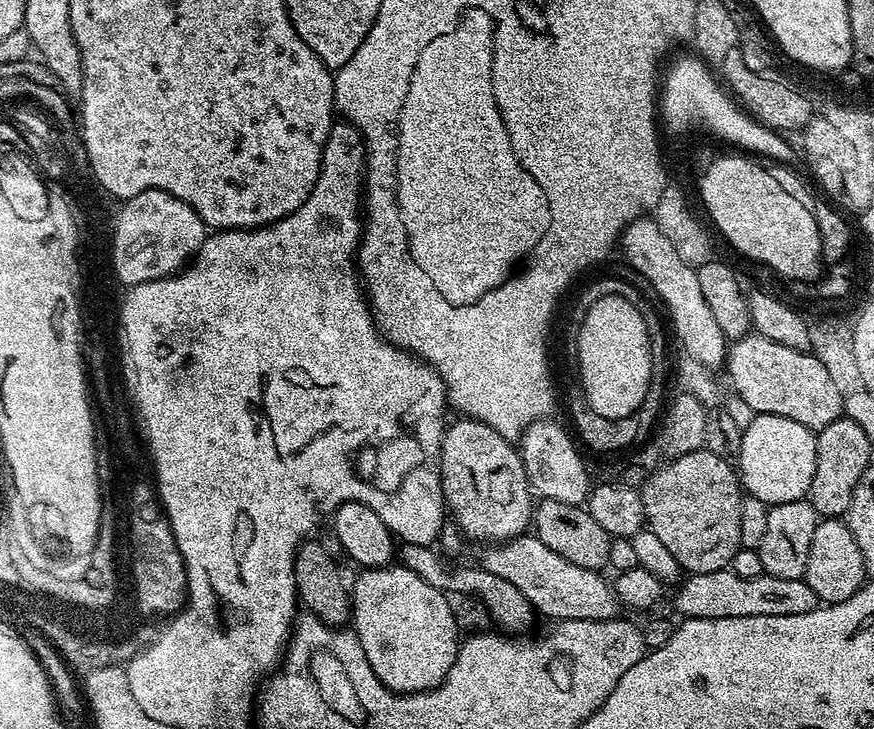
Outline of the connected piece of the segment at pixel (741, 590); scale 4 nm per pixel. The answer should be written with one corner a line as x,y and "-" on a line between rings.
730,570
689,575
687,579
679,585
681,588
676,592
676,608
684,618
789,616
806,614
818,606
814,590
810,590
810,586
803,579
774,578
767,574
758,578
738,578
738,574

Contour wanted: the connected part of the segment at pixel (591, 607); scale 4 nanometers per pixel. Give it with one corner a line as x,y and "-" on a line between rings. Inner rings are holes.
535,534
515,536
512,540
496,542
485,548
488,549
481,554
479,567
516,586
539,615
541,612
549,616
549,621
617,619
618,601
613,585
609,581
607,584
595,568
566,562
562,554
554,554
554,550
550,550
550,546

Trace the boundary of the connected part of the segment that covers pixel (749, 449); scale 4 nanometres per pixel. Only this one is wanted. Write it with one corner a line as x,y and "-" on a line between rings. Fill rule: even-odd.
756,414
742,428
738,475
743,491
769,506
807,497
816,465
816,438
813,429
790,418
-
740,463
740,464
739,464

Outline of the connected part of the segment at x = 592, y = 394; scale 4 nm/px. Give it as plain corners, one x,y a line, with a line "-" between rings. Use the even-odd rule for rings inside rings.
599,296
583,311
580,333
576,336
576,360
580,363
580,384
584,387
583,403
594,410
594,414
602,414
602,418
634,416
640,411
646,390
652,387
652,355
646,322
642,322
642,314
638,314
638,310
634,310
626,298
617,296

